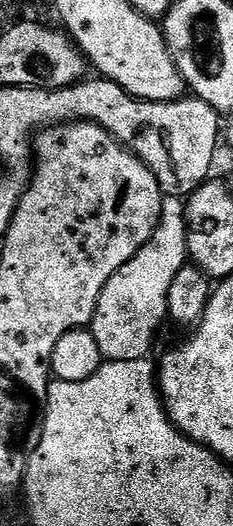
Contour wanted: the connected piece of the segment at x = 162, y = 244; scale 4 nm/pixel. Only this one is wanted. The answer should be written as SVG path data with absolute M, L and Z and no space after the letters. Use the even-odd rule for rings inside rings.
M164 197L162 216L149 242L104 286L95 307L89 331L106 361L139 361L150 355L155 334L169 314L169 287L188 258L186 205L180 197Z

